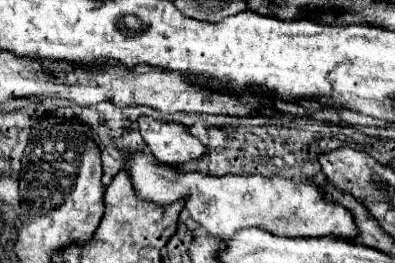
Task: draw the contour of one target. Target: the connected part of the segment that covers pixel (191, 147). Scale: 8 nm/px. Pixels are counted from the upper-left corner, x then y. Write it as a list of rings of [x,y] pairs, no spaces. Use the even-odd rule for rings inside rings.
[[[140,118],[140,134],[160,164],[180,166],[206,154],[204,144],[182,124],[164,124],[152,118]]]

